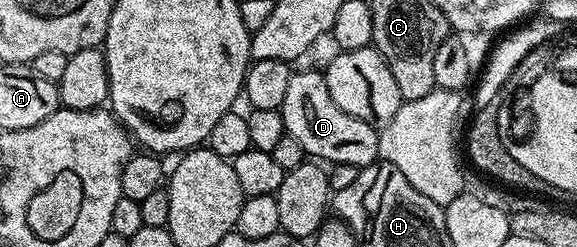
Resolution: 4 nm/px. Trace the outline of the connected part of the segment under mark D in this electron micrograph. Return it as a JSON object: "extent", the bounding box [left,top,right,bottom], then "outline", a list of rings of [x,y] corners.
{"extent":[279,72,380,170],"outline":[[[293,72],[290,79],[286,99],[279,108],[284,117],[284,132],[302,143],[309,158],[332,165],[357,165],[360,170],[376,164],[380,155],[377,126],[362,119],[354,119],[354,115],[346,115],[346,111],[342,111],[342,107],[330,99],[330,87],[326,87],[323,72],[308,72],[312,73]]]}

